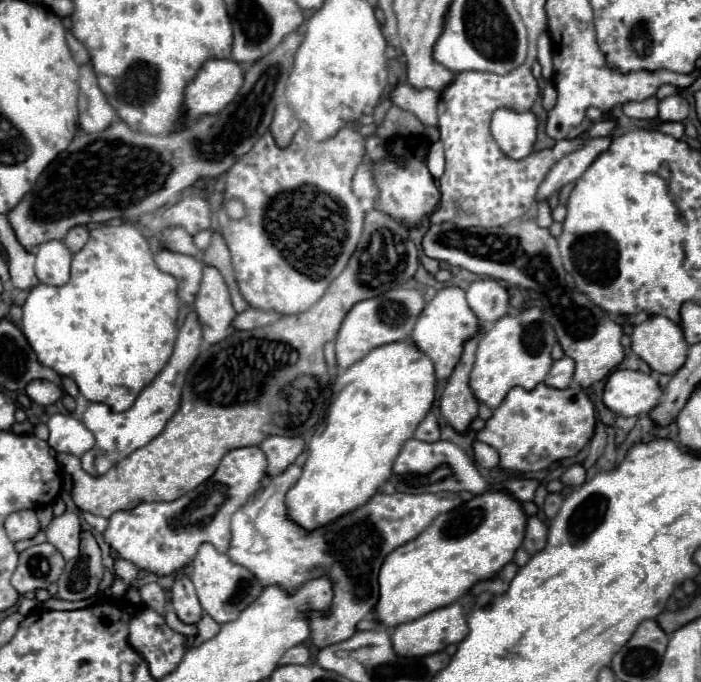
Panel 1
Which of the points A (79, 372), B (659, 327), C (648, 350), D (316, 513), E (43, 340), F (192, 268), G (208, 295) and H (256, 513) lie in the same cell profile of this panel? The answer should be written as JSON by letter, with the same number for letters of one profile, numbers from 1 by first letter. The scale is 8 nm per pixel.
{"A":1,"B":2,"C":2,"D":3,"E":1,"F":4,"G":5,"H":6}

